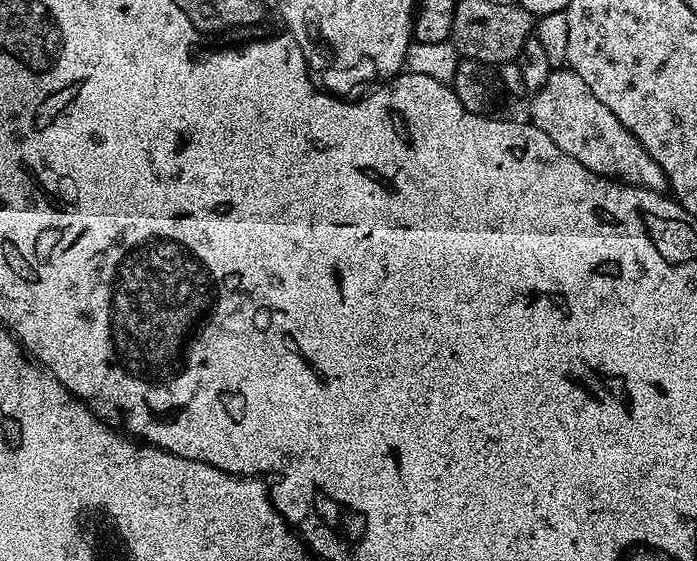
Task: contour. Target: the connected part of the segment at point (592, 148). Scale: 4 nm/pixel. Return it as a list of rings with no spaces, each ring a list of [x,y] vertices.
[[[553,70],[550,78],[546,78],[546,86],[531,93],[530,99],[532,105],[528,112],[532,115],[529,116],[531,124],[542,130],[542,134],[546,134],[546,138],[550,138],[550,142],[554,142],[558,150],[570,154],[570,158],[582,162],[582,166],[586,166],[594,174],[622,184],[633,184],[636,188],[649,188],[652,192],[664,192],[668,188],[668,179],[664,177],[662,166],[658,166],[654,158],[646,154],[638,138],[634,138],[634,134],[630,134],[630,130],[626,130],[626,126],[622,126],[622,122],[618,122],[614,114],[610,114],[610,109],[603,102],[598,102],[594,94],[590,94],[590,86],[586,86],[586,82],[578,78],[578,74],[570,70]]]

